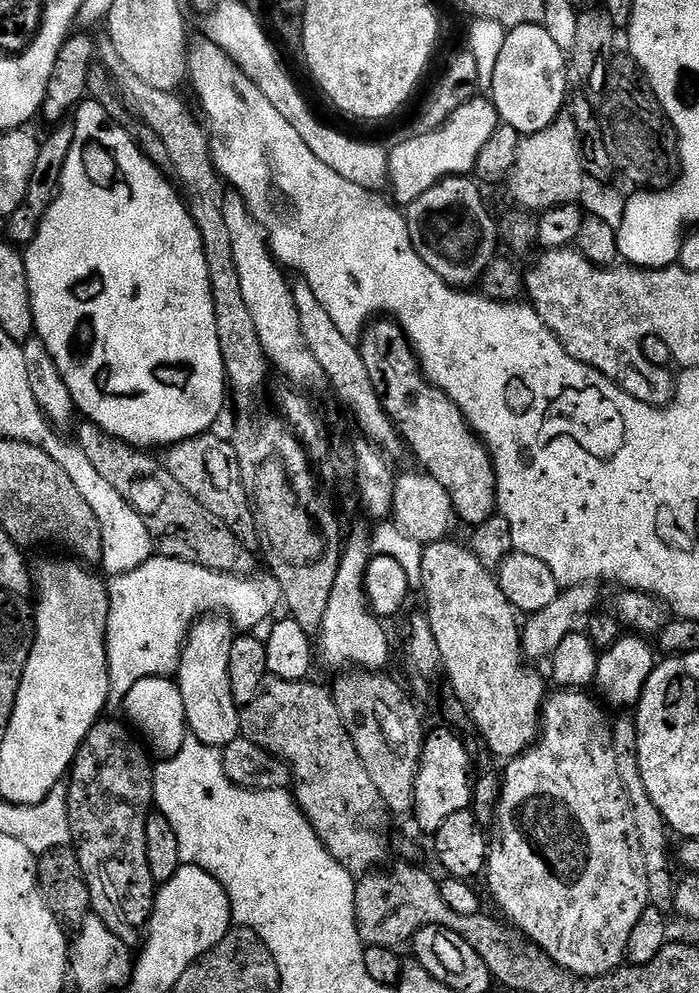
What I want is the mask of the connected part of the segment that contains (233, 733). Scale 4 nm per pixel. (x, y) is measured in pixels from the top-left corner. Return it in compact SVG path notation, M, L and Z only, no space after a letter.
M209 614L200 617L192 625L192 631L184 643L180 656L178 685L185 707L187 731L206 742L223 750L227 744L234 742L240 734L241 705L234 702L230 690L230 646L238 635L231 620L223 614Z

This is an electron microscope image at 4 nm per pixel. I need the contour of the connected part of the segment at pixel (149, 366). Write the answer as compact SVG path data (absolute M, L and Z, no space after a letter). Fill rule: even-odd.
M85 99L74 113L74 123L74 142L62 170L60 190L56 194L55 202L48 207L46 218L42 218L38 234L24 252L36 323L35 335L46 346L50 358L54 358L54 366L58 366L58 374L62 374L62 382L66 382L66 390L70 390L76 403L76 411L81 417L84 416L91 423L106 430L106 434L134 448L164 450L171 445L182 443L183 440L205 435L211 429L208 427L219 418L220 411L224 408L224 396L226 400L224 359L218 346L218 326L214 318L210 270L206 270L206 254L202 250L202 234L198 234L198 226L188 213L185 197L178 191L177 185L171 179L168 181L164 177L167 175L144 157L128 131L118 126L118 122L114 122L98 102Z

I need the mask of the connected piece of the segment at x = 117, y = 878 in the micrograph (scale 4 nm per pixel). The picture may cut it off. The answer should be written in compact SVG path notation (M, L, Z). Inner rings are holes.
M108 719L97 720L90 734L86 734L70 769L70 779L66 784L70 830L74 851L90 890L92 912L99 920L106 922L106 926L110 926L110 930L114 930L124 944L136 946L141 943L152 918L158 891L158 885L150 874L150 862L146 862L146 822L154 811L156 798L152 781L154 760L149 749L136 736L137 741L132 737L133 729L127 723L119 724Z

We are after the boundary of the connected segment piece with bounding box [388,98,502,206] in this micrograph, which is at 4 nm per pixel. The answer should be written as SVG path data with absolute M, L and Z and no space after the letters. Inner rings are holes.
M477 98L466 102L466 106L458 106L454 114L445 122L442 128L429 132L417 131L416 136L404 140L401 144L391 145L388 154L388 179L390 181L391 199L397 205L413 204L426 190L430 190L447 176L468 176L475 173L478 154L498 130L502 123L498 110L491 99Z

